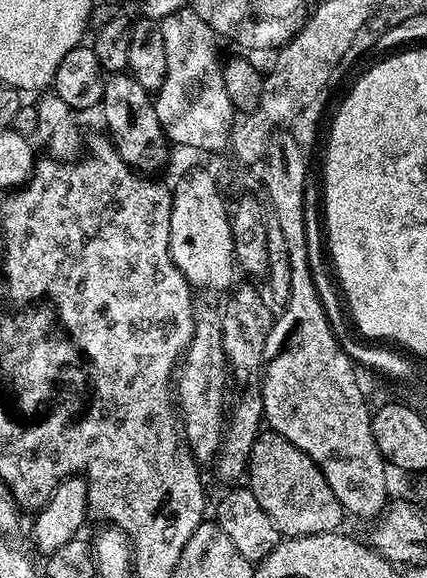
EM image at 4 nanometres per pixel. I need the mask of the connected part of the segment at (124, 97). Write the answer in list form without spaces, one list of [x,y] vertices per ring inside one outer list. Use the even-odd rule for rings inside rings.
[[[114,73],[109,76],[104,85],[104,93],[102,94],[102,102],[100,104],[100,112],[102,111],[102,119],[106,122],[104,128],[105,134],[108,136],[114,148],[120,153],[120,157],[130,167],[139,173],[158,173],[169,157],[171,148],[168,146],[168,140],[162,131],[162,125],[156,115],[154,108],[154,99],[151,92],[144,89],[144,85],[140,85],[140,81],[136,81],[134,76],[129,73]]]

